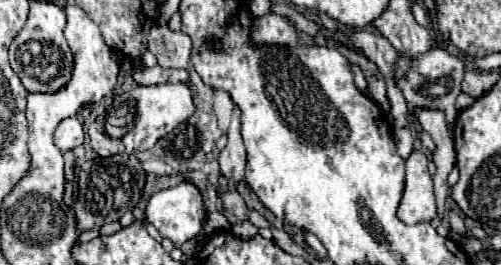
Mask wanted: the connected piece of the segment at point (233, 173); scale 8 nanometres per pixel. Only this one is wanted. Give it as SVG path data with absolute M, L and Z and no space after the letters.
M233 110L231 126L229 126L229 142L225 150L219 154L219 172L229 180L231 186L237 186L245 174L245 146L239 134L239 110Z

